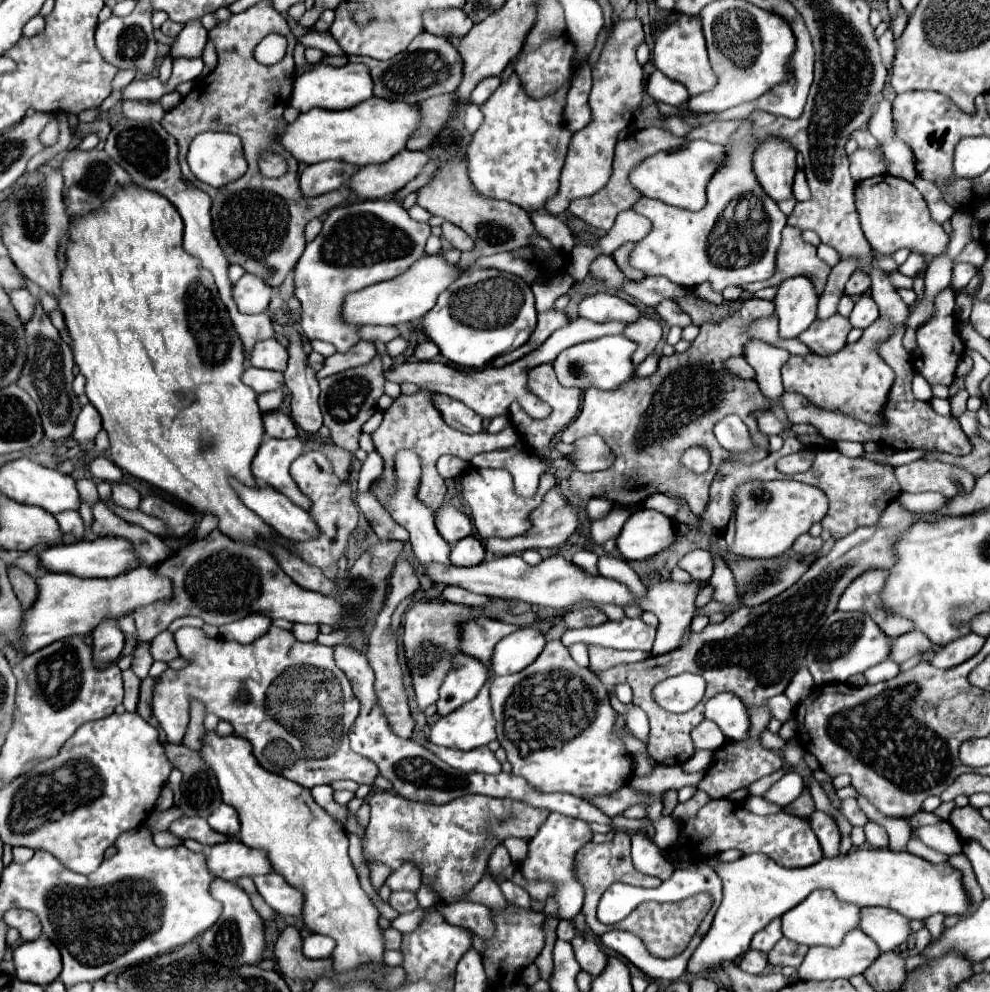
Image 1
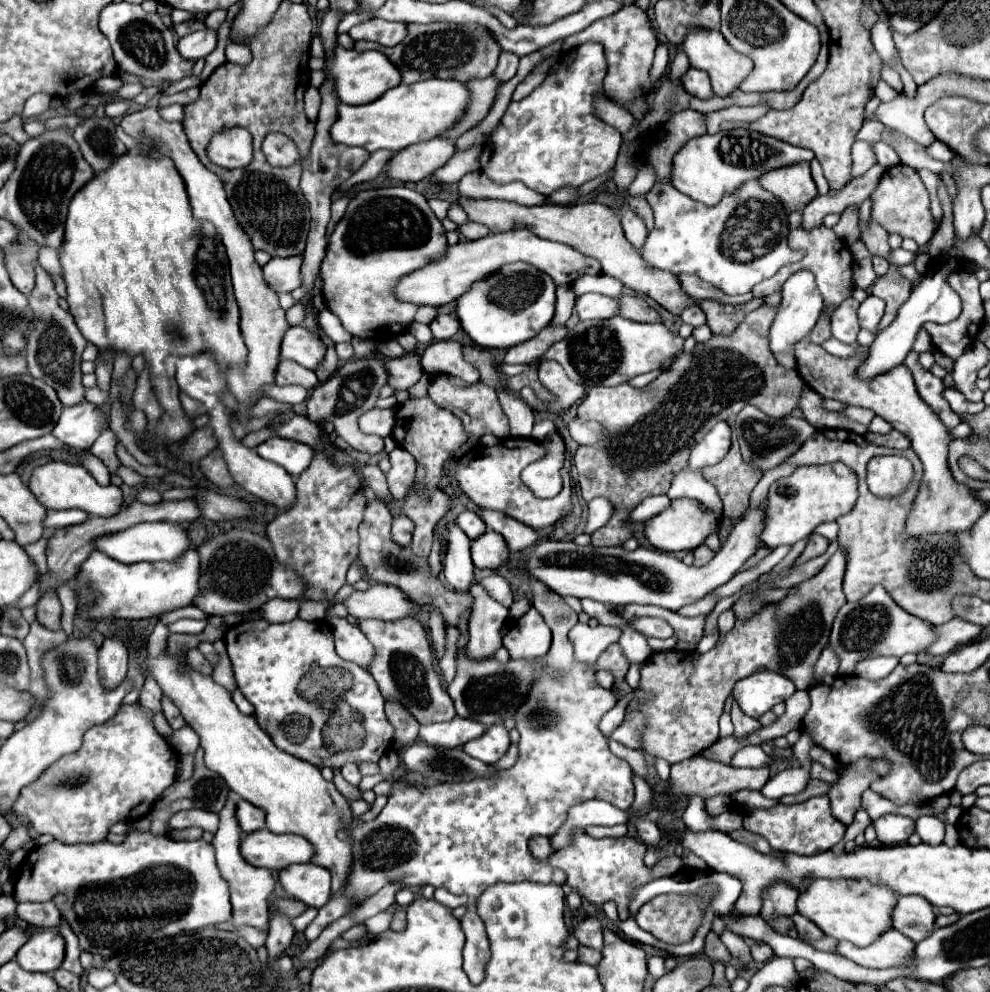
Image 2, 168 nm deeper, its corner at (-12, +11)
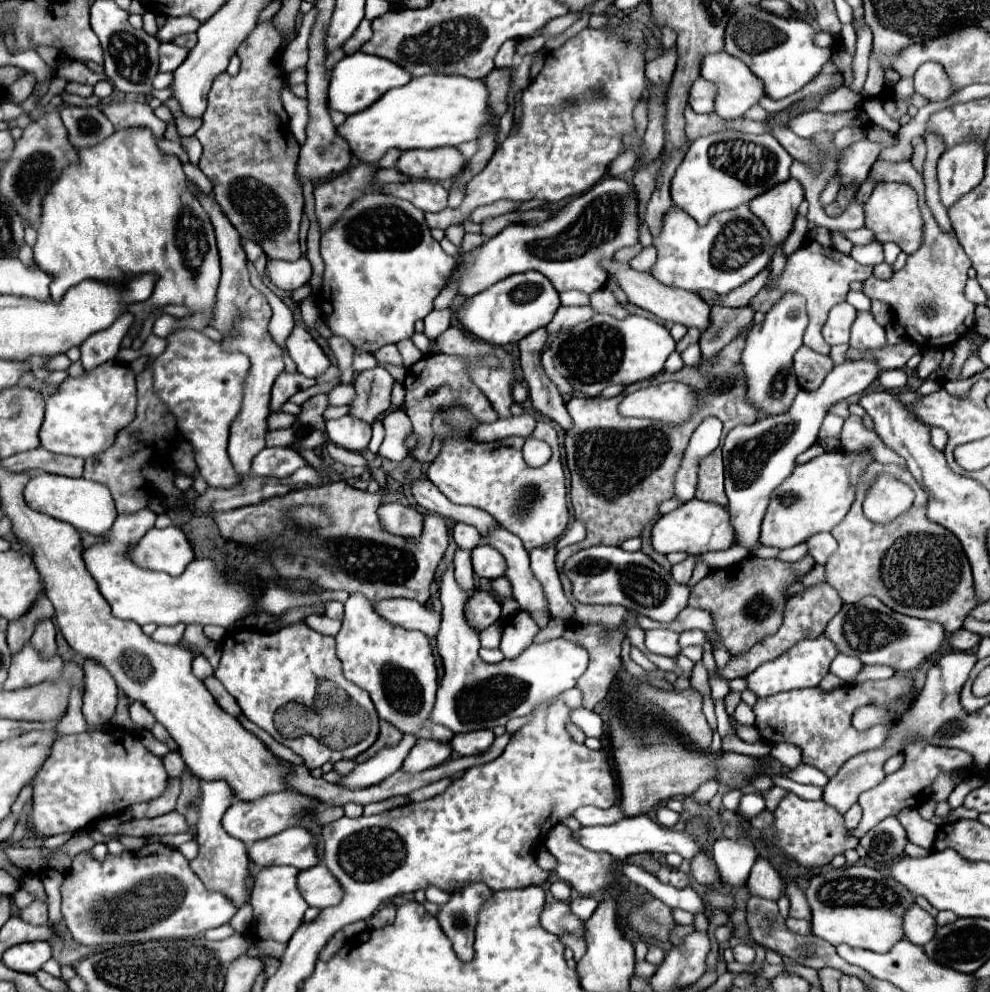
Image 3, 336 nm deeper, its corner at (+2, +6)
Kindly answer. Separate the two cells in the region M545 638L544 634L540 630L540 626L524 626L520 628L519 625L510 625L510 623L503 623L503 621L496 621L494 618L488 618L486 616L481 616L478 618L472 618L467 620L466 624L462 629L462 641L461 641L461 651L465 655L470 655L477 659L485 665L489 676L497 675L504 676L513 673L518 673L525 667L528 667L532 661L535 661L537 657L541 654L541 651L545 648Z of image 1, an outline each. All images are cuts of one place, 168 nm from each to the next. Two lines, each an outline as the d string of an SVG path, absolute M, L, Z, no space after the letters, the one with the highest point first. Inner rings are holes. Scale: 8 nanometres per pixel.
M486 616L472 618L466 621L462 629L460 649L465 655L481 661L491 676L491 658L497 643L519 628L519 625L510 625Z
M524 626L497 643L491 658L492 675L518 673L535 661L545 648L540 626Z

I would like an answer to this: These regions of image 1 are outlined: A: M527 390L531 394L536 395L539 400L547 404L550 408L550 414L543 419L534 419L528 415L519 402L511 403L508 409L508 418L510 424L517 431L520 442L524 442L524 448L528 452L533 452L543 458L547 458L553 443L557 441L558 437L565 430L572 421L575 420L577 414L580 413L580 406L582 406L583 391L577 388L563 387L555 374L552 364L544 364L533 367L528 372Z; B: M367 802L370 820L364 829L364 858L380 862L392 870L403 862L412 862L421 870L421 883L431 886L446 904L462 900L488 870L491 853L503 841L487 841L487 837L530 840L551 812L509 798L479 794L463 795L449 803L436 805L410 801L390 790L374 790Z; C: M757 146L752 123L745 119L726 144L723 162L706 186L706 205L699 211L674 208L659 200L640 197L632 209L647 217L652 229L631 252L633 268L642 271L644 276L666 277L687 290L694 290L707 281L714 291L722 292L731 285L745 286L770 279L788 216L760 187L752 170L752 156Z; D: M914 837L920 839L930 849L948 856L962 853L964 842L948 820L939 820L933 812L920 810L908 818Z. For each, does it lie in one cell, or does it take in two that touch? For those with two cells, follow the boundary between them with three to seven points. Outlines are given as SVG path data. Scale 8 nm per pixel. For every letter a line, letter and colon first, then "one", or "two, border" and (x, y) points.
A: one
B: one
C: one
D: two, border (940, 821), (924, 824), (912, 830)

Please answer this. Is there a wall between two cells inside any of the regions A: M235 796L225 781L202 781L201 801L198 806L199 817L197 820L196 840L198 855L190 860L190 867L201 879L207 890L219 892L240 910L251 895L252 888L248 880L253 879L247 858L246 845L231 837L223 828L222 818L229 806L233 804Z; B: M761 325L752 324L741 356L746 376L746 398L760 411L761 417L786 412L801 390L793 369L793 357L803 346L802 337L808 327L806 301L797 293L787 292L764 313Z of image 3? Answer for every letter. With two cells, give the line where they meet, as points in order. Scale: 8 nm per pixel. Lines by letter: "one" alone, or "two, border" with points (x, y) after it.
A: one
B: one

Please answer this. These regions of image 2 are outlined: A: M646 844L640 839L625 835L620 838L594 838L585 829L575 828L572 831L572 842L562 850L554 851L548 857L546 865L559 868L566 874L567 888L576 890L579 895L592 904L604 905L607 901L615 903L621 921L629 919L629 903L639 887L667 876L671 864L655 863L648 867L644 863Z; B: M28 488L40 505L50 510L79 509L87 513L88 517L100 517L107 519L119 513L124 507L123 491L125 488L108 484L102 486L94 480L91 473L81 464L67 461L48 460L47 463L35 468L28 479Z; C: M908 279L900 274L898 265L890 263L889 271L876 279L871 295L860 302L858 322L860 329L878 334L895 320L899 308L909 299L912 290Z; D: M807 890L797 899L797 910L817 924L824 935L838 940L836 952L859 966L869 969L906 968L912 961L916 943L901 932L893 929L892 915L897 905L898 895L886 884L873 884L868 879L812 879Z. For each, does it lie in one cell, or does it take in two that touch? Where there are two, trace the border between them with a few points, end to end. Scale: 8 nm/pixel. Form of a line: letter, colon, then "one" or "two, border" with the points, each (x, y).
A: one
B: one
C: two, border (871, 295), (878, 296), (885, 305), (882, 318), (877, 326), (878, 330)
D: two, border (892, 929), (883, 932), (865, 946), (859, 946), (848, 940), (838, 941)

